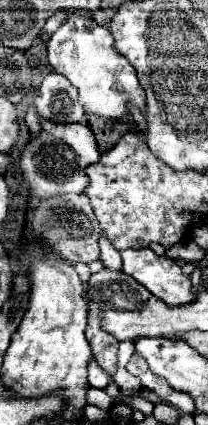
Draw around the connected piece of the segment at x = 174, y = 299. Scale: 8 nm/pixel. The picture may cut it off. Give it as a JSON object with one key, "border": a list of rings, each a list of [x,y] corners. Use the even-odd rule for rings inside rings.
{"border":[[[126,248],[120,250],[120,256],[122,272],[146,286],[168,306],[188,304],[188,300],[192,300],[190,278],[180,272],[180,266],[174,260],[156,256],[150,248]]]}

